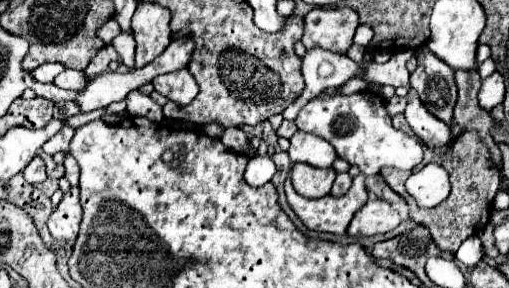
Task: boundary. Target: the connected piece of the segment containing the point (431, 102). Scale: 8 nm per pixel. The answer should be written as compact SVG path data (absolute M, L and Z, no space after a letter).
M426 47L416 57L418 69L410 77L410 85L418 91L426 109L450 125L454 121L456 105L454 71Z

